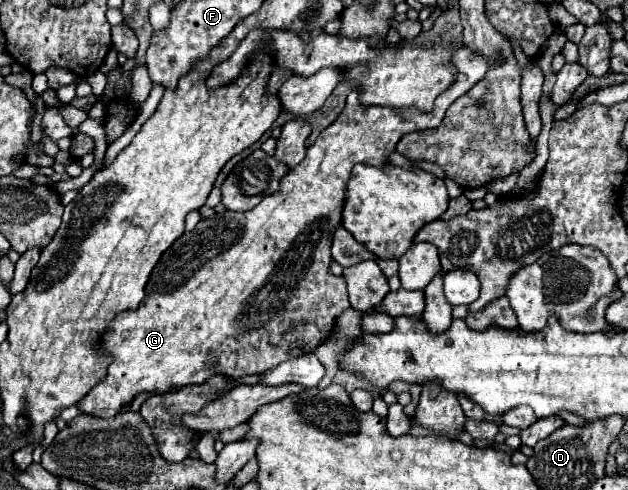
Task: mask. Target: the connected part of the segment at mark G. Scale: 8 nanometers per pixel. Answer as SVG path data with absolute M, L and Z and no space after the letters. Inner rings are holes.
M462 45L460 49L456 49L456 53L452 53L452 65L456 65L456 71L458 71L458 77L456 81L436 97L434 101L434 109L430 113L424 113L420 109L394 109L394 107L364 107L364 113L362 113L362 107L356 103L352 105L352 93L348 95L348 101L346 101L346 107L344 111L340 113L340 117L320 133L320 137L316 139L316 143L312 147L308 147L306 151L306 157L294 167L288 171L288 175L282 179L282 187L278 193L262 199L254 209L246 211L246 213L236 213L236 211L224 211L212 219L202 219L194 231L186 231L178 241L174 241L174 245L162 255L162 259L158 261L158 265L154 267L148 283L146 283L146 297L142 299L140 307L136 311L124 311L120 313L112 323L110 323L110 329L102 335L100 339L100 351L102 355L110 355L112 357L112 363L108 365L108 375L104 381L100 381L84 399L80 399L76 405L82 413L86 415L96 415L96 417L114 417L122 411L124 405L132 403L132 399L138 395L138 393L152 393L152 391L158 391L158 393L170 393L170 391L176 391L180 389L180 385L194 385L194 383L204 383L208 381L214 373L222 371L230 377L246 377L246 375L254 375L254 373L262 373L266 369L272 369L274 365L280 365L282 361L288 361L288 359L294 359L296 355L302 355L302 351L306 353L312 353L318 345L322 345L332 333L334 329L334 321L336 317L346 311L350 307L348 303L348 291L346 291L346 281L344 277L334 277L330 275L330 263L332 263L332 255L330 255L330 245L332 245L332 235L334 235L334 229L340 225L342 221L342 205L344 205L344 189L346 189L346 183L352 175L352 167L356 163L368 163L368 165L374 165L374 167L380 167L384 163L388 163L388 157L390 153L396 149L396 143L402 139L402 135L410 133L410 131L426 131L426 129L434 129L442 123L444 119L444 113L446 109L458 99L462 97L464 93L468 93L470 87L474 87L474 83L478 83L486 71L488 71L488 59L480 53L474 53L470 51L466 45ZM286 337L292 337L290 339L290 349L274 349L274 353L254 353L254 351L248 351L250 347L258 349L258 347L280 347L280 343L286 339Z

